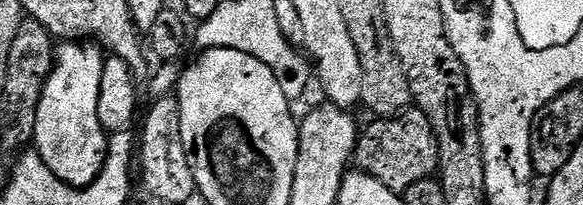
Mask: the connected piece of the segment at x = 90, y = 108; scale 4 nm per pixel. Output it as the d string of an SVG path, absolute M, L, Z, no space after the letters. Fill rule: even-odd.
M66 41L57 48L54 67L50 70L40 105L36 109L36 129L32 140L33 150L52 169L52 173L69 187L87 187L96 181L102 167L106 164L106 145L108 133L100 125L96 105L100 105L100 77L104 62L101 46L90 41Z

